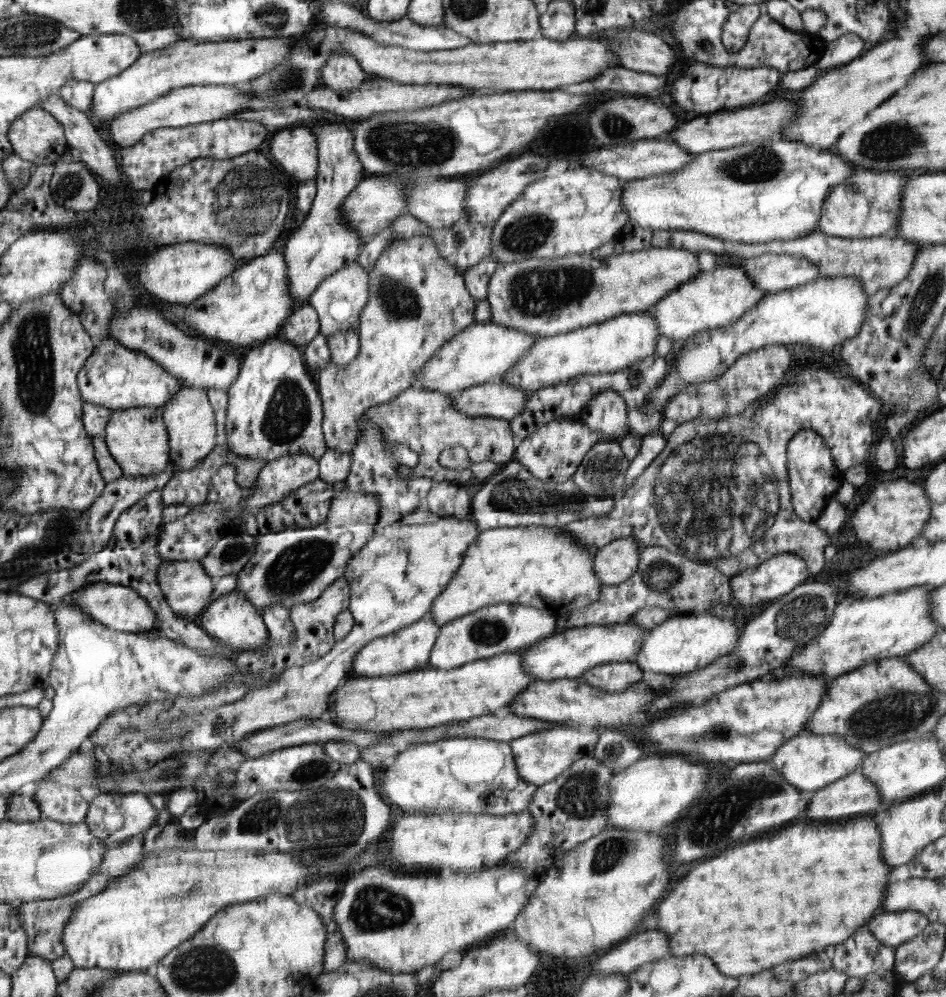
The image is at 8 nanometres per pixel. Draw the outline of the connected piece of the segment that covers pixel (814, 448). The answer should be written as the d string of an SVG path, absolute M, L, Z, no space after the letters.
M812 429L801 430L788 441L786 457L786 465L790 472L791 501L795 513L804 522L816 522L822 509L828 504L829 499L834 498L845 480L844 472L836 466L820 434L812 432Z

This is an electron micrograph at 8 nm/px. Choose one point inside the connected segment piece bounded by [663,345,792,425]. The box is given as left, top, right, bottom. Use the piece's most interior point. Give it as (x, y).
(756, 374)

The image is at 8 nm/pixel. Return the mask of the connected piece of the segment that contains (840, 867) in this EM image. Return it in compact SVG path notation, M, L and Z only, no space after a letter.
M864 818L820 826L818 832L816 824L794 824L766 840L732 848L692 868L674 886L668 898L658 906L656 914L660 918L655 922L655 929L668 935L671 956L706 954L723 975L741 980L786 960L800 960L822 952L827 946L848 940L881 910L893 868L880 858L880 839L881 830L876 822Z

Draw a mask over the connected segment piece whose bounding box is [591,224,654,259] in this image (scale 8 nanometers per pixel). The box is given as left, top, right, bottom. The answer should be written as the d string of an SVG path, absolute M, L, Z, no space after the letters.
M628 224L626 229L614 237L606 245L600 246L591 252L594 258L610 257L632 251L642 251L652 248L654 233L651 229L632 226Z

